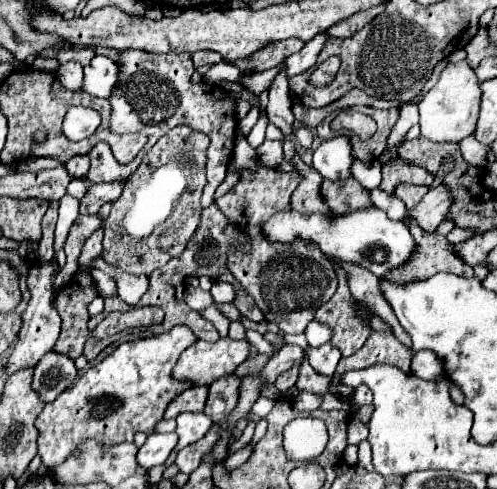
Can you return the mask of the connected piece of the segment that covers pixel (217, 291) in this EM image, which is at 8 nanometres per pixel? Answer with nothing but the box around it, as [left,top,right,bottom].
[210,281,236,303]

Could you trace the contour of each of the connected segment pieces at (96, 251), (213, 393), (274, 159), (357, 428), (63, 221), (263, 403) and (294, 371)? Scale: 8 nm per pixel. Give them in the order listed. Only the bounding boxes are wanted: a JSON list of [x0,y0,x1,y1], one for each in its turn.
[[80,229,102,265],[204,375,240,423],[256,141,284,167],[348,418,369,445],[54,195,78,249],[253,396,275,418],[274,367,298,393]]

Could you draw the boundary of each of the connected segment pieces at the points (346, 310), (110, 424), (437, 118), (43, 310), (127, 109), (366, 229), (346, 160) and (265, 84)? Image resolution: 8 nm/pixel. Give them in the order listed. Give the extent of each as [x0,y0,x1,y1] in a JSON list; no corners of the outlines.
[[316,267,370,357],[36,325,196,467],[418,61,480,143],[6,261,60,375],[88,51,238,207],[262,207,416,277],[312,135,354,181],[240,67,280,95]]

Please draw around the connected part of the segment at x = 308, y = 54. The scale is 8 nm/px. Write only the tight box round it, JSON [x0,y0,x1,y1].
[284,33,328,77]

